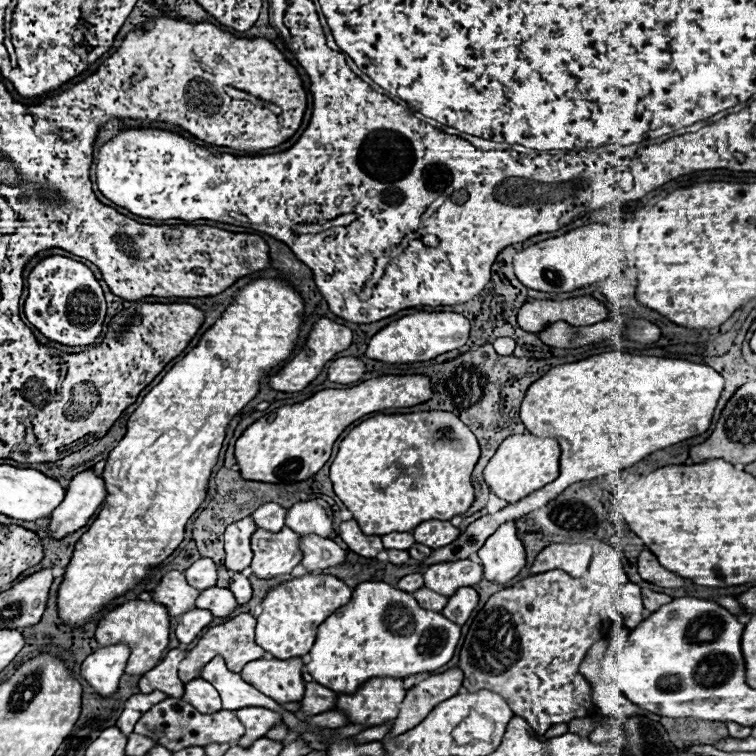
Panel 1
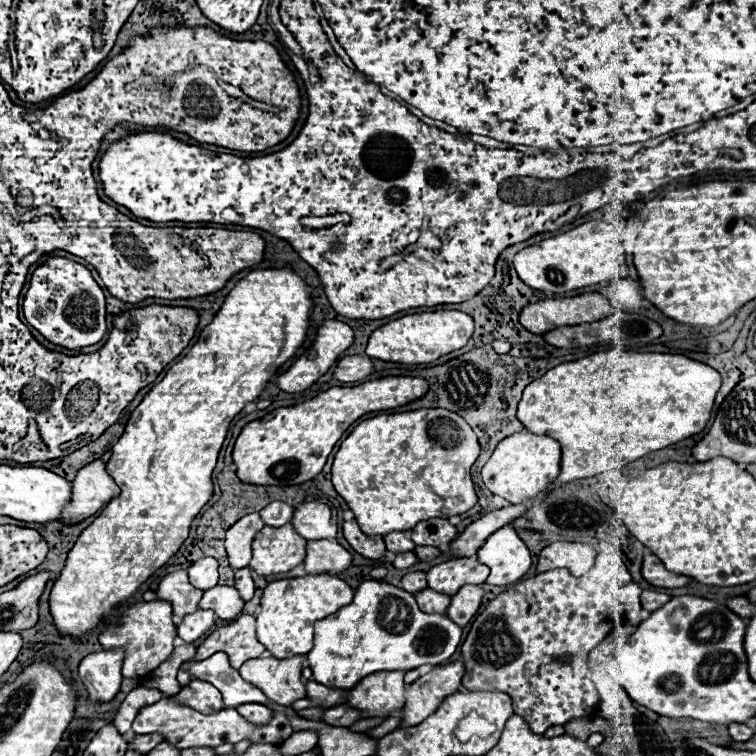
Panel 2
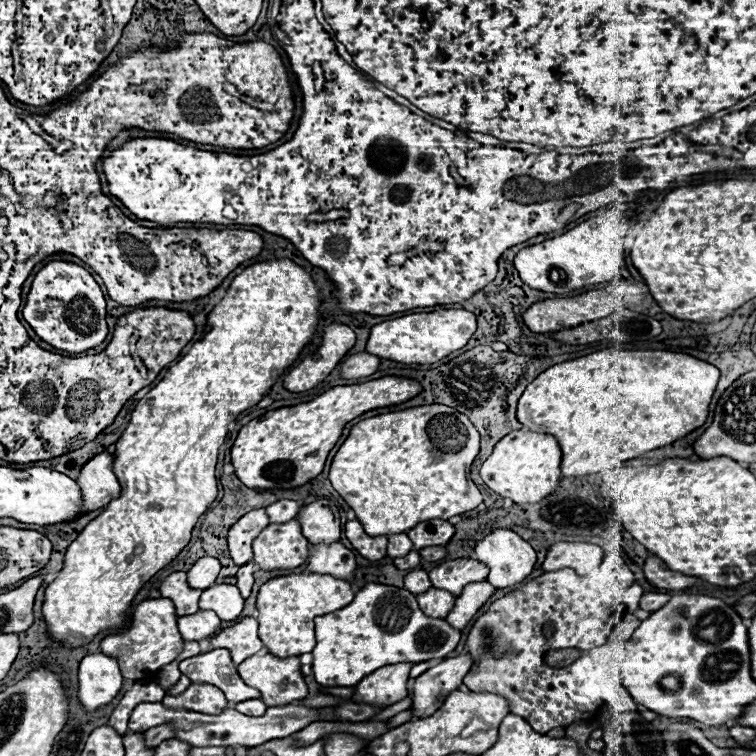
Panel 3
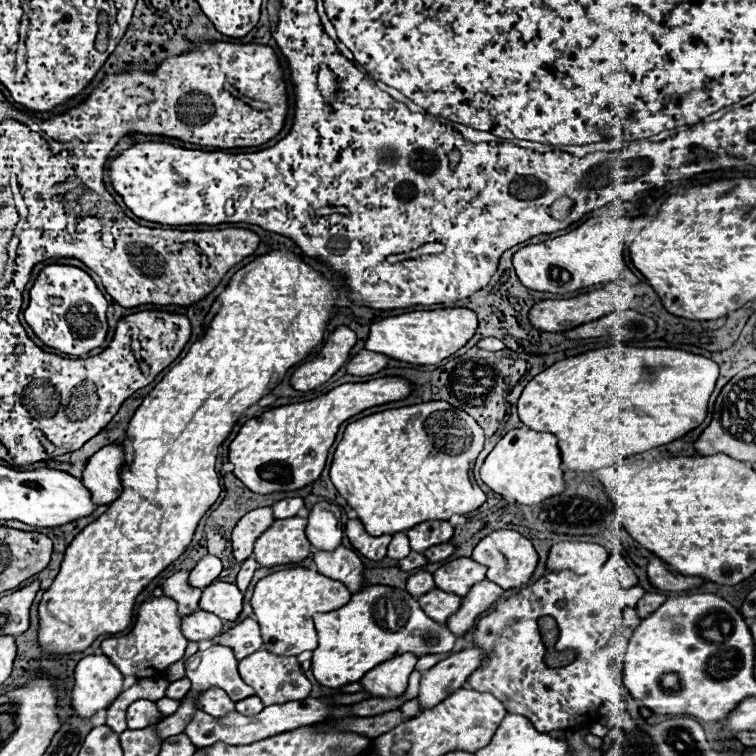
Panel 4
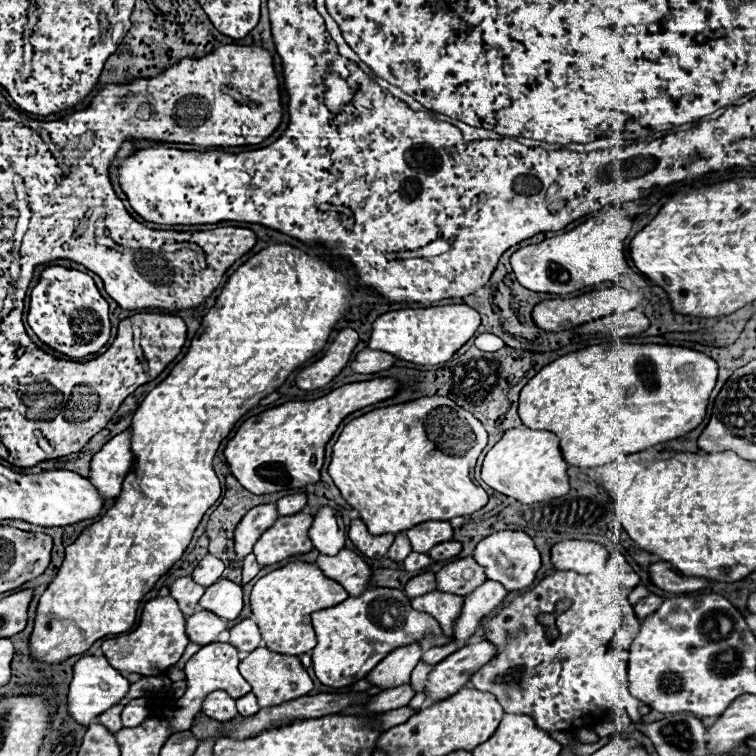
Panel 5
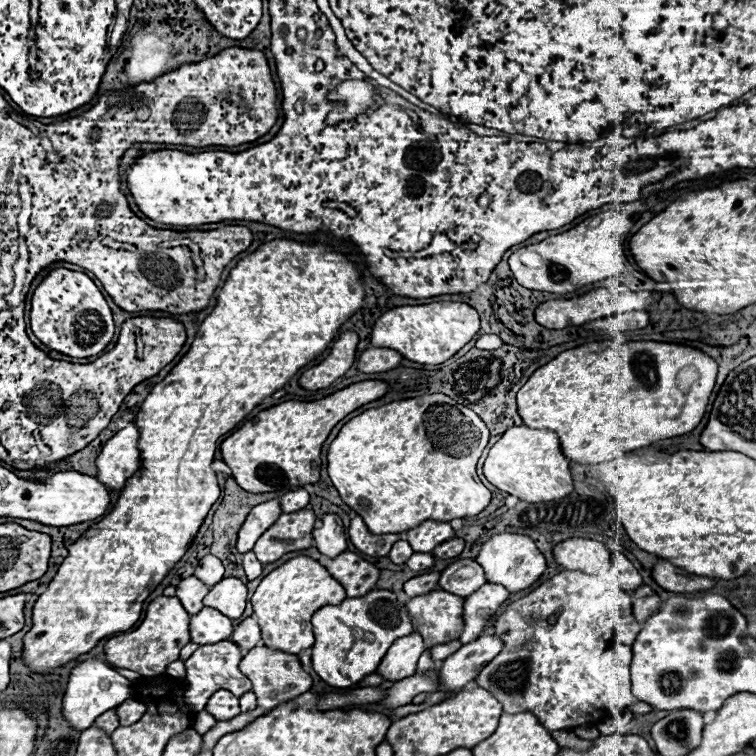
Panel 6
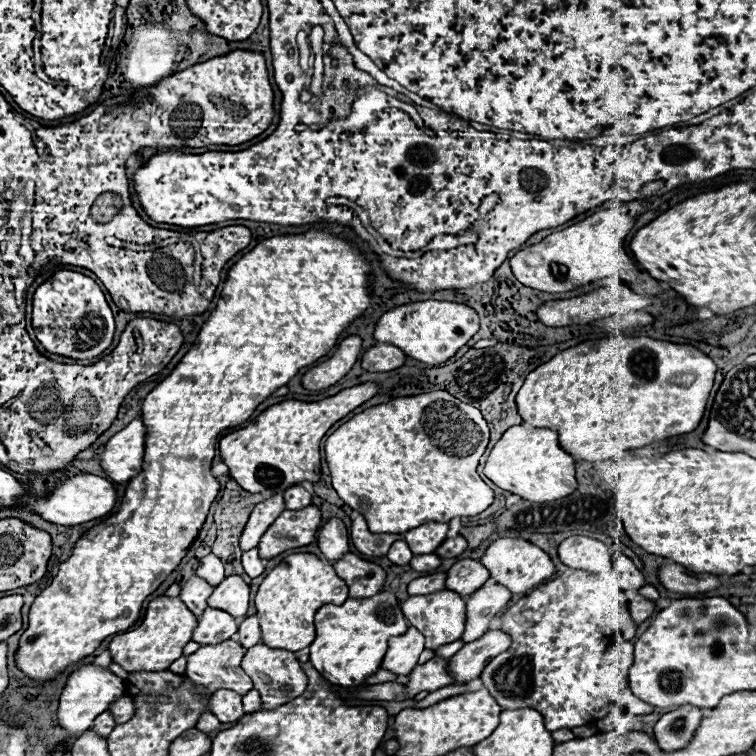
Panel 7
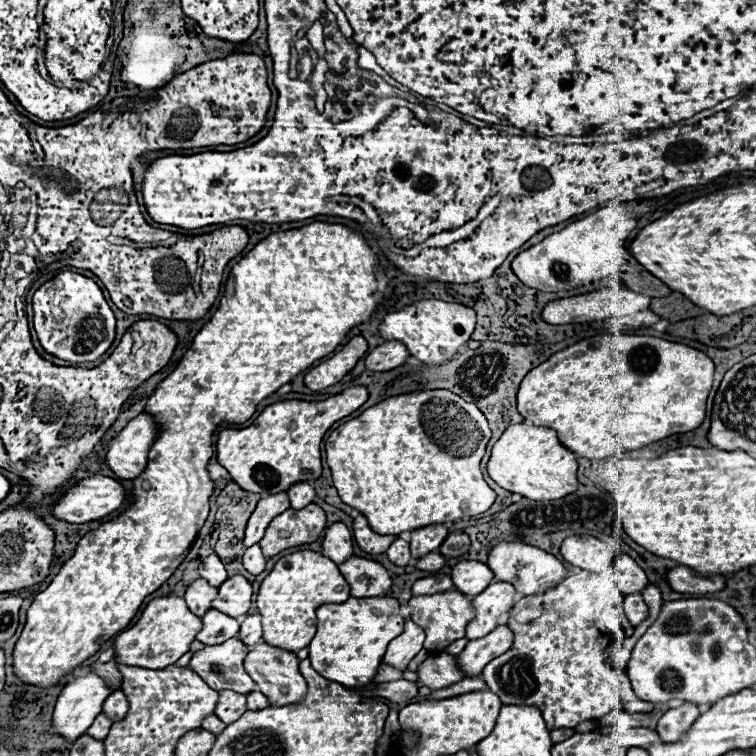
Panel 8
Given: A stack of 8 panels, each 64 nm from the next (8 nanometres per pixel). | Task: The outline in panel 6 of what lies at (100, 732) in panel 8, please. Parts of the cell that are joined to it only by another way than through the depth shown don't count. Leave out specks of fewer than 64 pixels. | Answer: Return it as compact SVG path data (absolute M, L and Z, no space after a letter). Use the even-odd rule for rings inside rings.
M108 710L108 712L100 714L100 716L94 720L94 726L100 728L100 730L104 730L106 734L110 734L112 730L116 730L118 724L114 724L114 710Z

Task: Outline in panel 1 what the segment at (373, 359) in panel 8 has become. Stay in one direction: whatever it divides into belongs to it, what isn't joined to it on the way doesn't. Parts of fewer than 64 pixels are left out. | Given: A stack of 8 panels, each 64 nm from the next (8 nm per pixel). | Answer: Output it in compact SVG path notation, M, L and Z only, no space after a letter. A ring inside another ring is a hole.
M354 356L338 358L328 368L328 380L330 382L338 382L338 384L356 382L364 374L366 374L366 364L360 358L354 358Z

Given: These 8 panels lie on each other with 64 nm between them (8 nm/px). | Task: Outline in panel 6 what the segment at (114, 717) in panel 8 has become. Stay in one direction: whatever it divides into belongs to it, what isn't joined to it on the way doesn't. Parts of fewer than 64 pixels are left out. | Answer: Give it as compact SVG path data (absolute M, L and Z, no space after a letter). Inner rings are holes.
M128 698L120 706L116 706L120 726L130 726L132 722L136 722L136 718L140 718L142 712L144 712L144 704L136 698Z

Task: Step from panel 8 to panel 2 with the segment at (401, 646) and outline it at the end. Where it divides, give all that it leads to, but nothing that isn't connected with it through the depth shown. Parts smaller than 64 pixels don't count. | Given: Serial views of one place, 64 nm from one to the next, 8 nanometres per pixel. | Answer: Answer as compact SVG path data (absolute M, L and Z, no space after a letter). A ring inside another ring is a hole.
M404 670L374 672L348 692L348 704L360 706L364 718L392 716L404 704Z

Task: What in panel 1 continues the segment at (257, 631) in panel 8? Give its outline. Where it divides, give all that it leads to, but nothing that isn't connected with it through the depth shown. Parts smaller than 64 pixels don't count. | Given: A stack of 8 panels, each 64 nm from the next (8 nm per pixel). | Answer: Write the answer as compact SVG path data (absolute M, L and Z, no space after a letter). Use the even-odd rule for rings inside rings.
M238 614L236 618L228 620L226 624L220 624L220 626L210 628L200 638L200 642L190 650L190 654L180 662L180 670L178 670L180 680L186 684L186 682L198 678L196 670L200 670L200 666L204 666L204 662L210 662L216 654L224 656L224 660L226 660L226 664L228 664L228 668L232 672L240 672L246 662L252 662L256 658L262 658L264 656L264 650L254 642L254 628L256 628L256 618L252 614Z

